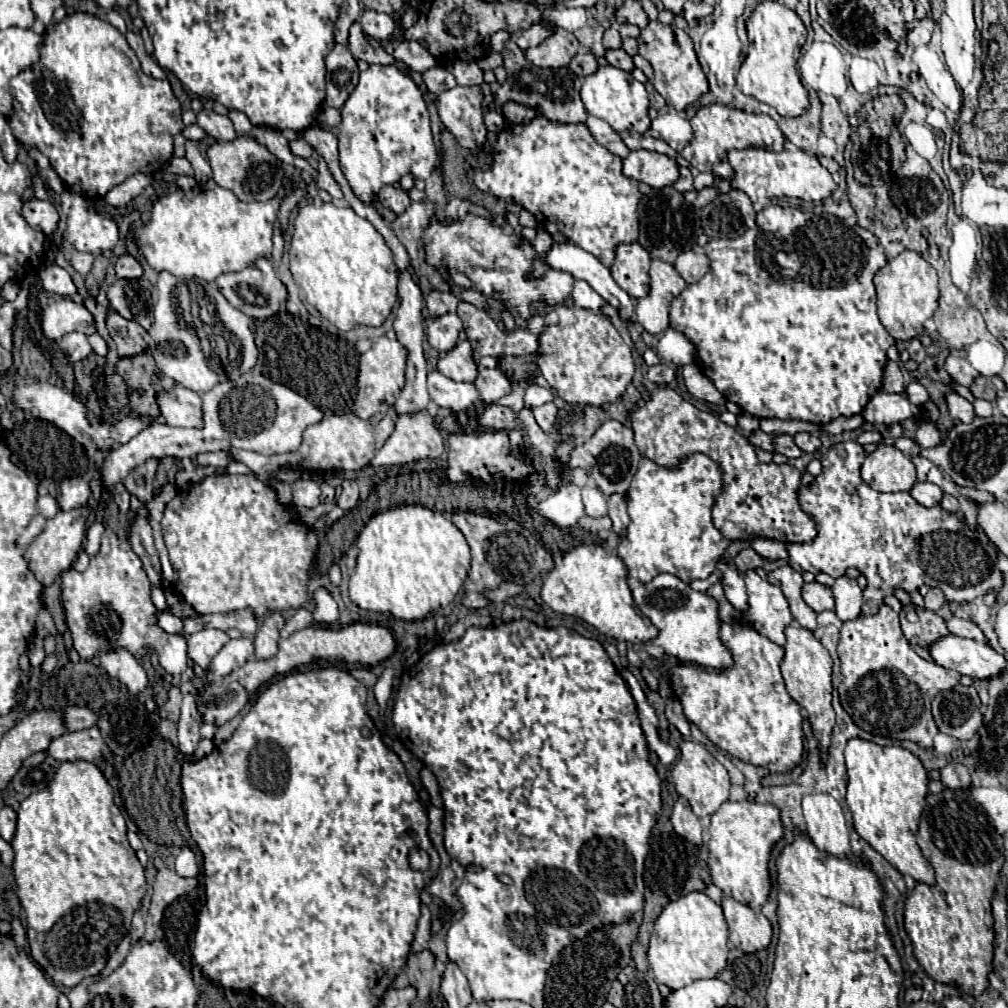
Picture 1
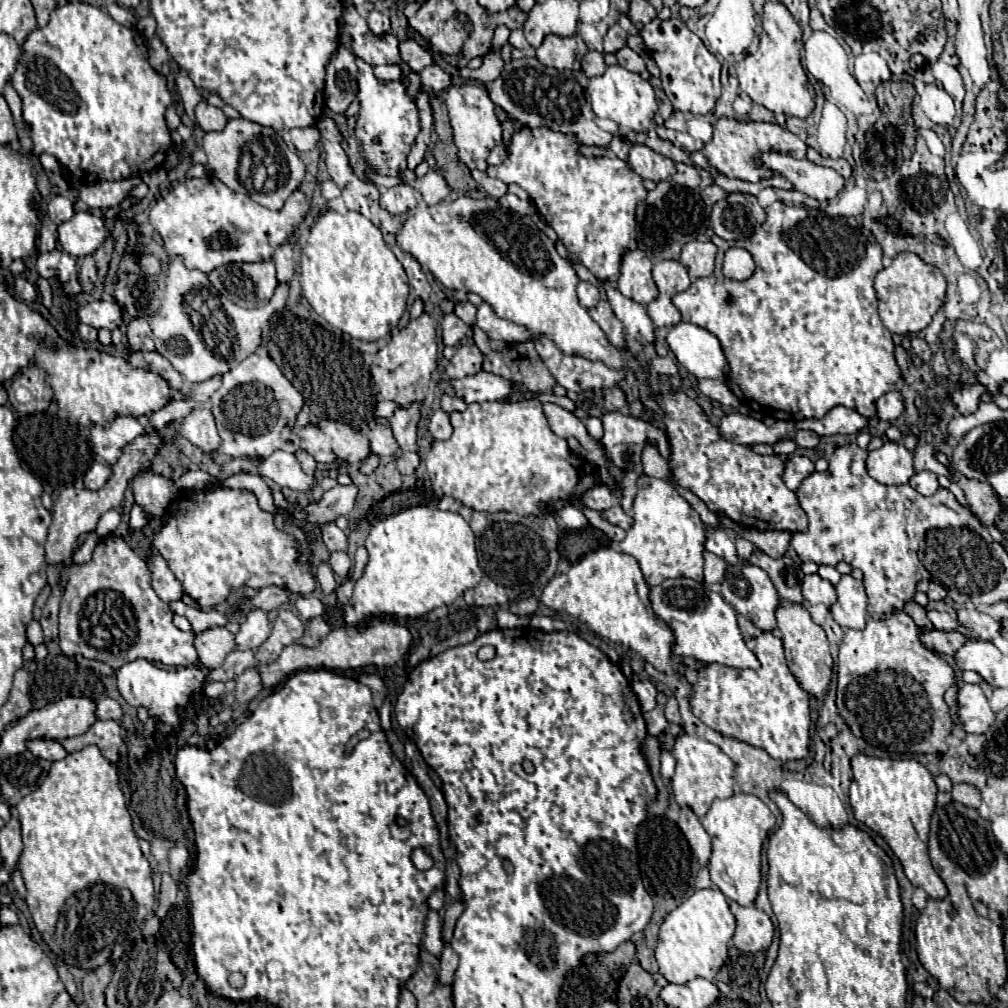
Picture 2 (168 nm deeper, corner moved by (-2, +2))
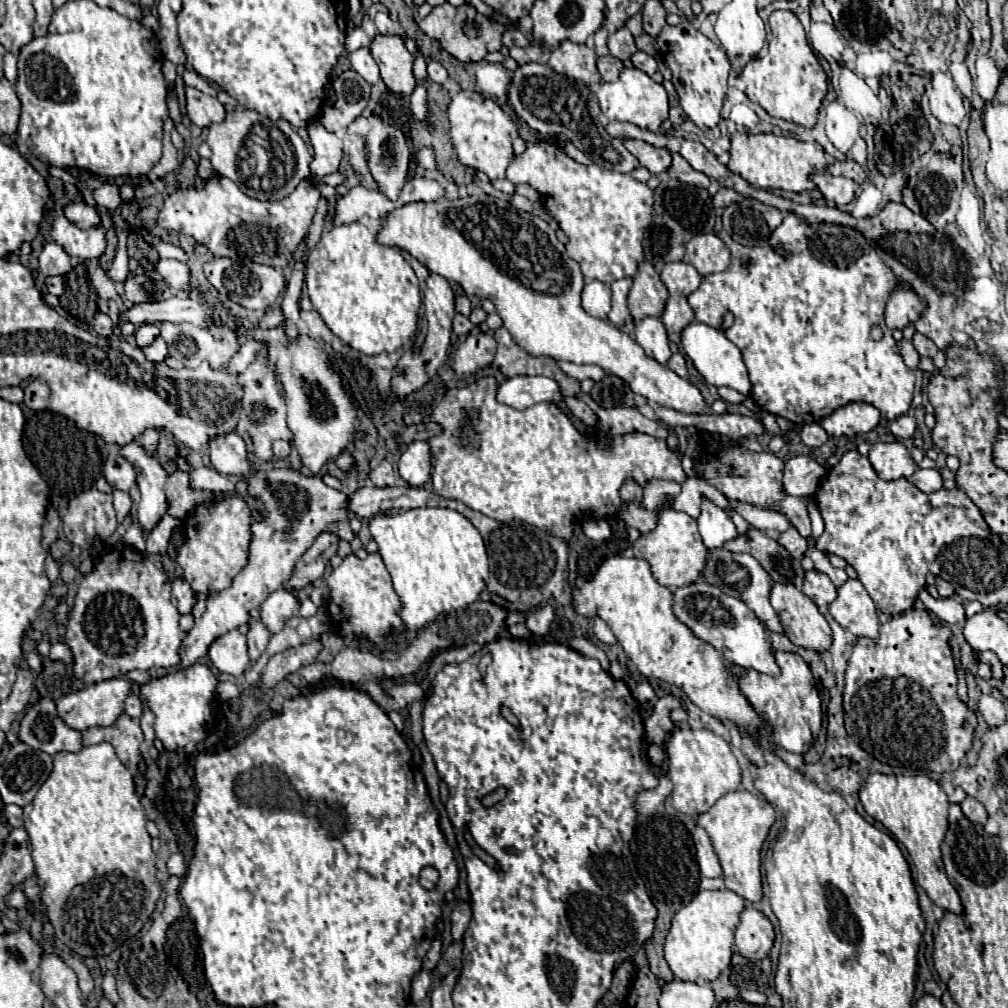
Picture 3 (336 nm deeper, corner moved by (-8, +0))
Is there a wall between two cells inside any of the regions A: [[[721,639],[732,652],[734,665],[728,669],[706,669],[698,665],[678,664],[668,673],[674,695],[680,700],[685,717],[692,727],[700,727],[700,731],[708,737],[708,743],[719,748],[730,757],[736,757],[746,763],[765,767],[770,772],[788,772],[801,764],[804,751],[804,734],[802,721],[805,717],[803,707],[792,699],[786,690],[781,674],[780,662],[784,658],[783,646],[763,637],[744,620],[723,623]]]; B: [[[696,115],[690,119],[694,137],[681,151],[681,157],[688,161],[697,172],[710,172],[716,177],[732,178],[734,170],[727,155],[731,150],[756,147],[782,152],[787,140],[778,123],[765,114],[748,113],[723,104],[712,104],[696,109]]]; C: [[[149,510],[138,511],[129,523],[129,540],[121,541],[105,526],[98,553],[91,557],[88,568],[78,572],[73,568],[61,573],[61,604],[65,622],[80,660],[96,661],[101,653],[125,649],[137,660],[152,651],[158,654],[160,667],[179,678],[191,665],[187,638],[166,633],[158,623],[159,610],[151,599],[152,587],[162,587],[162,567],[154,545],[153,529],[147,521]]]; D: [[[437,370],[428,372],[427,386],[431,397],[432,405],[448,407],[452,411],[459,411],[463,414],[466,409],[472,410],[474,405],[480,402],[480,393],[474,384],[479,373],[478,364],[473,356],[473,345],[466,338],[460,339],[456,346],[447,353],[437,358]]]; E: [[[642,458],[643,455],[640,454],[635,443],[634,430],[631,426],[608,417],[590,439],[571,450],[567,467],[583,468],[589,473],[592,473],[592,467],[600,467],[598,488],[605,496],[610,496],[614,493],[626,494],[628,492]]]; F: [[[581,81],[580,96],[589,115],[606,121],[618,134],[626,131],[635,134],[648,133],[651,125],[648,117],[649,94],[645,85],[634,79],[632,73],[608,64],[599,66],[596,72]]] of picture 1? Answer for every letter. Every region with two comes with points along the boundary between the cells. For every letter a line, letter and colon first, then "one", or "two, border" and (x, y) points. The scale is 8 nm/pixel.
A: one
B: one
C: two, border (129, 540), (131, 549), (141, 561), (147, 578), (153, 586)
D: two, border (437, 370), (454, 380), (473, 382)
E: one
F: one

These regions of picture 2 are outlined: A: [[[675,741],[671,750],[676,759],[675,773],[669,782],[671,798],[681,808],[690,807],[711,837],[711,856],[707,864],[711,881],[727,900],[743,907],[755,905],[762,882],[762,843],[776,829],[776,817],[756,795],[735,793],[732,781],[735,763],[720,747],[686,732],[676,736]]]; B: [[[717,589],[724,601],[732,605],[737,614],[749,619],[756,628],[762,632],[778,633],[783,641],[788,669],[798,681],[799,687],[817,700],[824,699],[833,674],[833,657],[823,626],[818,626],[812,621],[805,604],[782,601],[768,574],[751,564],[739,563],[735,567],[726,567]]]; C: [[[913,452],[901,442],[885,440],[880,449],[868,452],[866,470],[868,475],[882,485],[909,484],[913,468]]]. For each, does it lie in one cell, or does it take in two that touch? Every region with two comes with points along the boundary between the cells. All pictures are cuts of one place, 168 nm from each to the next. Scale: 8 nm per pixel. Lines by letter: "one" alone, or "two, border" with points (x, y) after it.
A: two, border (735, 793), (725, 798), (716, 798), (709, 805), (703, 818)
B: two, border (782, 601), (775, 610), (777, 632)
C: one

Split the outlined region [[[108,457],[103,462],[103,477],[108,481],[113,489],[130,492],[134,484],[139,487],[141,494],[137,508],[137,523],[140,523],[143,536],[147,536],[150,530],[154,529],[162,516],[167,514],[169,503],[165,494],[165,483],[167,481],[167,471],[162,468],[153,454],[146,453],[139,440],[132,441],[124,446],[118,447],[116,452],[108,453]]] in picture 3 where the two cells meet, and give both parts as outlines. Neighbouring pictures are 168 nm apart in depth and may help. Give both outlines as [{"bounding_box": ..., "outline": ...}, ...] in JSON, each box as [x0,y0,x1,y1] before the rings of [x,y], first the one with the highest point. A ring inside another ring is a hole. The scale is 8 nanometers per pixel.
[{"bounding_box":[117,440,169,536],"outline":[[[139,440],[118,447],[117,451],[134,464],[137,471],[137,487],[141,494],[137,508],[137,523],[143,536],[154,529],[162,516],[167,514],[169,503],[165,494],[167,471],[153,454],[146,453]]]},{"bounding_box":[103,452,137,492],"outline":[[[119,452],[108,453],[103,462],[103,477],[113,489],[130,492],[134,484],[137,484],[137,471],[134,464],[127,461],[126,457],[119,455]]]}]

